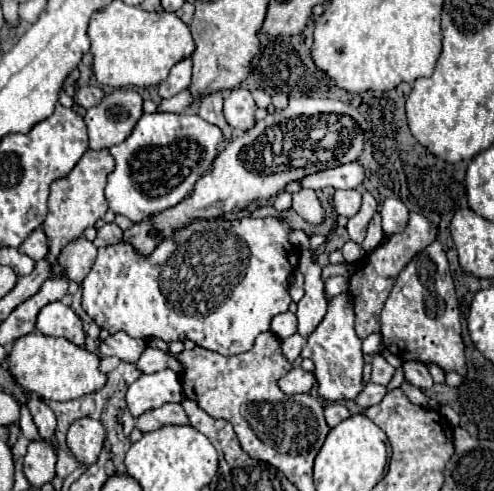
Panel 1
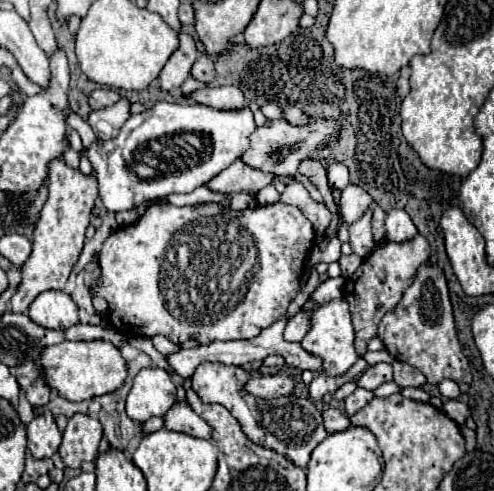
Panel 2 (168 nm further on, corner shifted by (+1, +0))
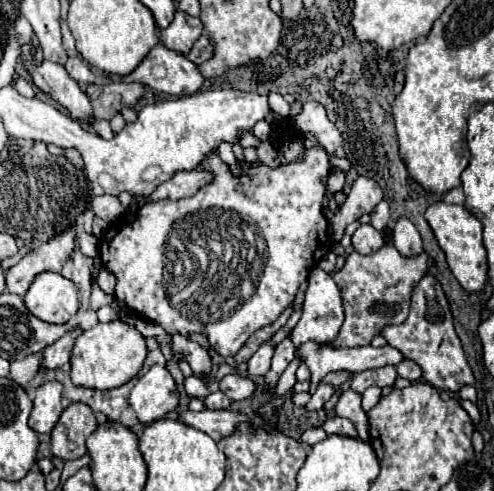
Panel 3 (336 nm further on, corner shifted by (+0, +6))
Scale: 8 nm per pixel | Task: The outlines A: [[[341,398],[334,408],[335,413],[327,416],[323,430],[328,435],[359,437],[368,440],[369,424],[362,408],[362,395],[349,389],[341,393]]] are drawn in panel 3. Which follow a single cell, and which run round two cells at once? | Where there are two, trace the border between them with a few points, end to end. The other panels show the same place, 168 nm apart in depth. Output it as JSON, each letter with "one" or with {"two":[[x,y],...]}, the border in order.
{"A":{"two":[[335,413],[346,417],[354,426],[358,436]]}}

